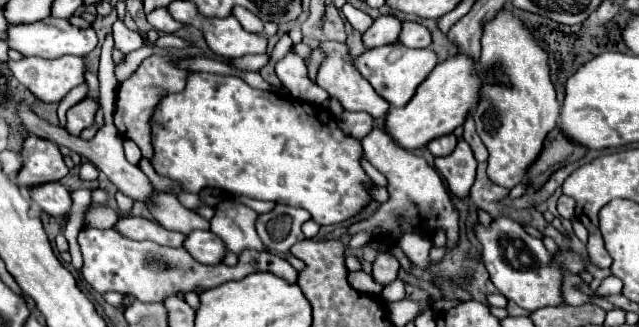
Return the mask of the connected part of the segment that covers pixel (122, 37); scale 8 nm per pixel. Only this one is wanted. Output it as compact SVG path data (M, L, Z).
M117 19L113 26L114 47L124 54L145 46L145 38L138 32L128 29L122 21Z

